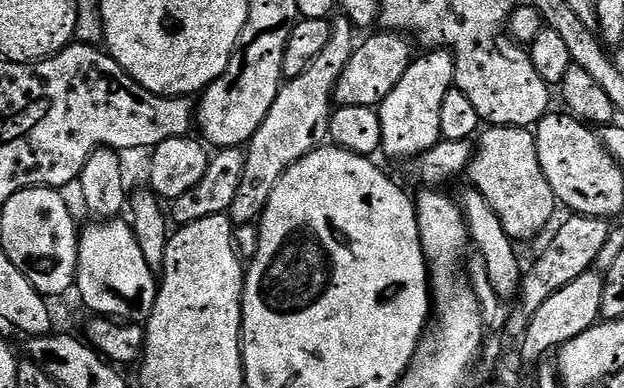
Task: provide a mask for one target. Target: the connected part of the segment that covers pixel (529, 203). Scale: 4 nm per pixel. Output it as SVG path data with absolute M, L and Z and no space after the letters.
M489 126L479 132L479 139L466 175L472 178L471 186L486 197L490 209L498 213L502 229L506 229L514 241L532 239L544 230L547 232L558 200L554 189L550 189L550 181L546 181L546 173L542 173L535 134L526 127Z

